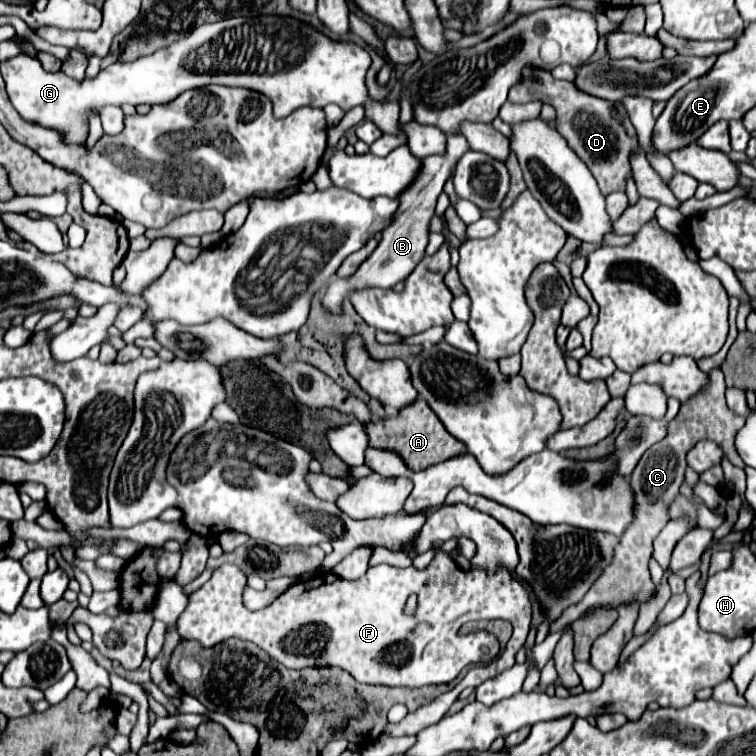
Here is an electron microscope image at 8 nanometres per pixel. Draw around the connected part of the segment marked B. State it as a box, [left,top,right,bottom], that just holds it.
[322,133,470,315]

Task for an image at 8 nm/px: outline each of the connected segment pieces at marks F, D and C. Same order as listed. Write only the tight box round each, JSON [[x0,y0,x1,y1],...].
[[174,553,532,737],[508,67,636,193],[550,369,746,633]]

